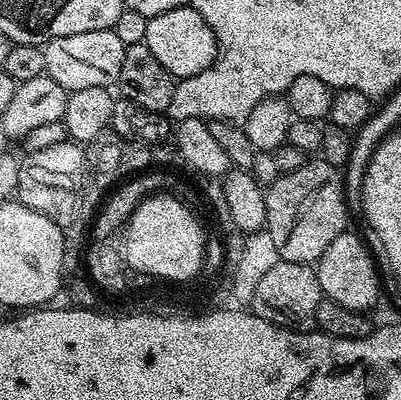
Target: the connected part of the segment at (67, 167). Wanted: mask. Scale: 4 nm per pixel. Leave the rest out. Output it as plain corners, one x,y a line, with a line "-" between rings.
74,141
52,145
50,149
32,151
22,156
17,181
17,199
29,209
49,217
64,229
75,219
75,202
85,183
84,148

